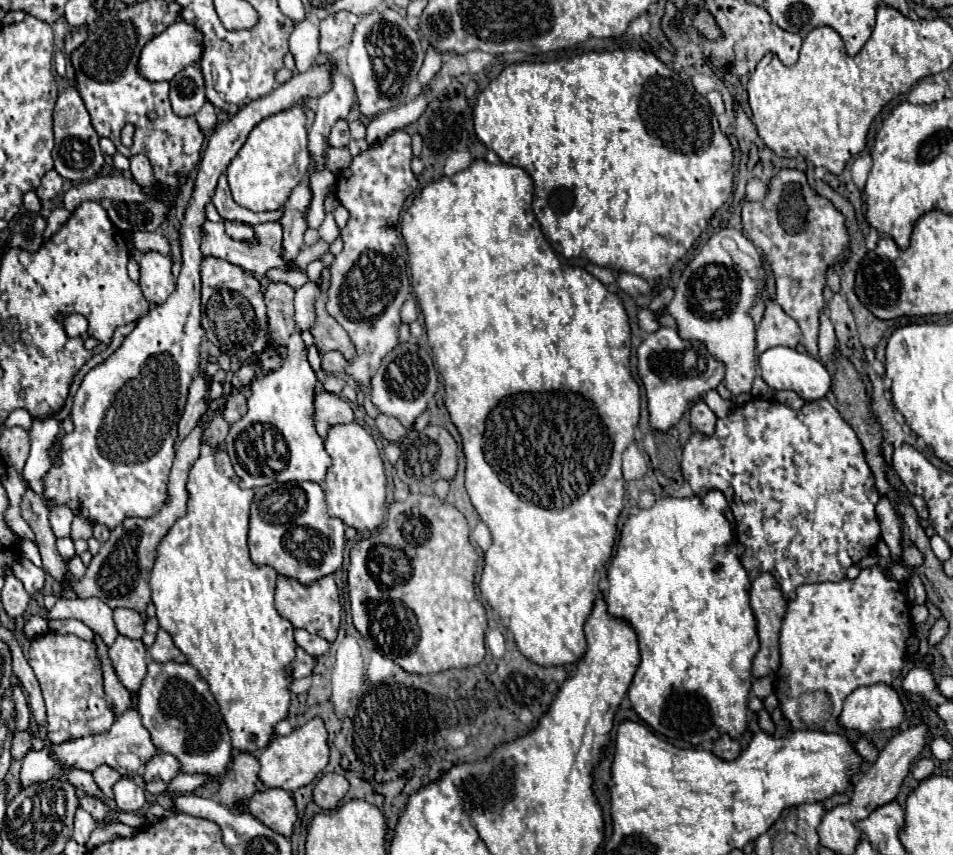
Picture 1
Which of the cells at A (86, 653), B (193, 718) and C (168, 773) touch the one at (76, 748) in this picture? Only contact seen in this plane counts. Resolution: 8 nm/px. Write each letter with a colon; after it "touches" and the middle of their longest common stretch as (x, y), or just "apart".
A: touches (86, 735)
B: touches (147, 731)
C: touches (151, 757)

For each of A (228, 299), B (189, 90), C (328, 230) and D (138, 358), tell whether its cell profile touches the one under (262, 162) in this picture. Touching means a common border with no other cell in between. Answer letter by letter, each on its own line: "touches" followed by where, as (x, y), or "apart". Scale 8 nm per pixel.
A: apart
B: apart
C: apart
D: touches (256, 125)

